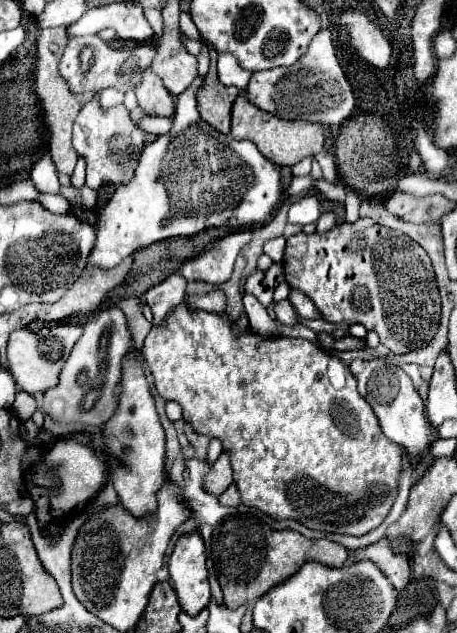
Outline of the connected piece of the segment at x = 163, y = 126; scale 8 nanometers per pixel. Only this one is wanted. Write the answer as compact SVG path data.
M150 117L150 119L142 119L140 127L152 135L166 135L166 133L170 133L172 123L174 121L168 117Z

